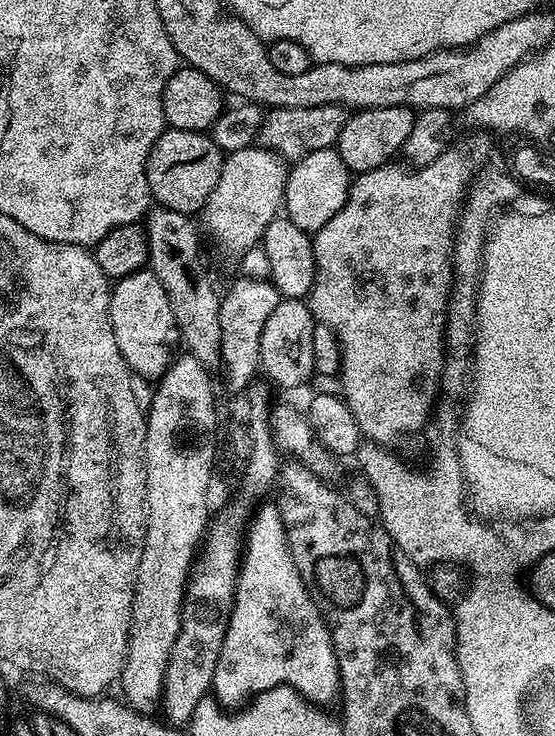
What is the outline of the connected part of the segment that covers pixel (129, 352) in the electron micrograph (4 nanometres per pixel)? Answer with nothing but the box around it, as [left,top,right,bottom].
[110,270,180,382]

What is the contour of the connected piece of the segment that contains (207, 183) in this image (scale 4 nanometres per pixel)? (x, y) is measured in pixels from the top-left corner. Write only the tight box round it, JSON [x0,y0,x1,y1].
[144,127,225,214]

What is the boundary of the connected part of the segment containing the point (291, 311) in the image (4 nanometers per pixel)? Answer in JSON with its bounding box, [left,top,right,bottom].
[260,298,314,388]

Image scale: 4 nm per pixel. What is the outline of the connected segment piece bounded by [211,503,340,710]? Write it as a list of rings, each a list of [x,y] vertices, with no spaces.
[[[275,503],[263,504],[259,505],[261,508],[257,512],[255,509],[246,528],[246,539],[242,544],[240,577],[236,579],[236,596],[232,600],[232,613],[225,628],[211,691],[215,699],[228,710],[251,701],[259,692],[281,686],[296,689],[313,705],[325,706],[324,704],[340,696],[340,671],[336,651],[332,645],[332,631],[328,629],[328,621],[324,619],[320,605],[312,600],[308,585],[302,582],[298,566],[294,566],[279,507]]]

